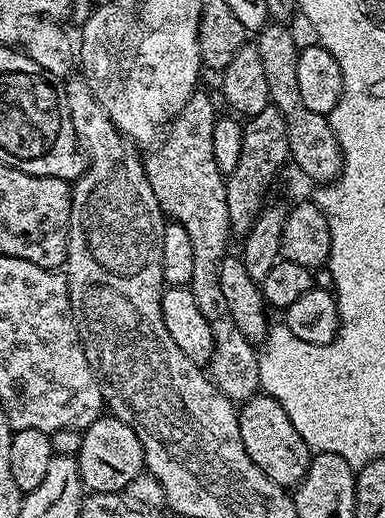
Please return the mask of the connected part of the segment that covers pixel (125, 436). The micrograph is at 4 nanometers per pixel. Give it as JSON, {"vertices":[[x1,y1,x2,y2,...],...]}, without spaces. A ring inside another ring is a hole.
{"vertices":[[112,415,96,418,81,434,82,442,78,445,76,456,78,470,83,486,91,493,122,493,129,490,132,479,144,472,146,460,144,447,136,439,136,431]]}

